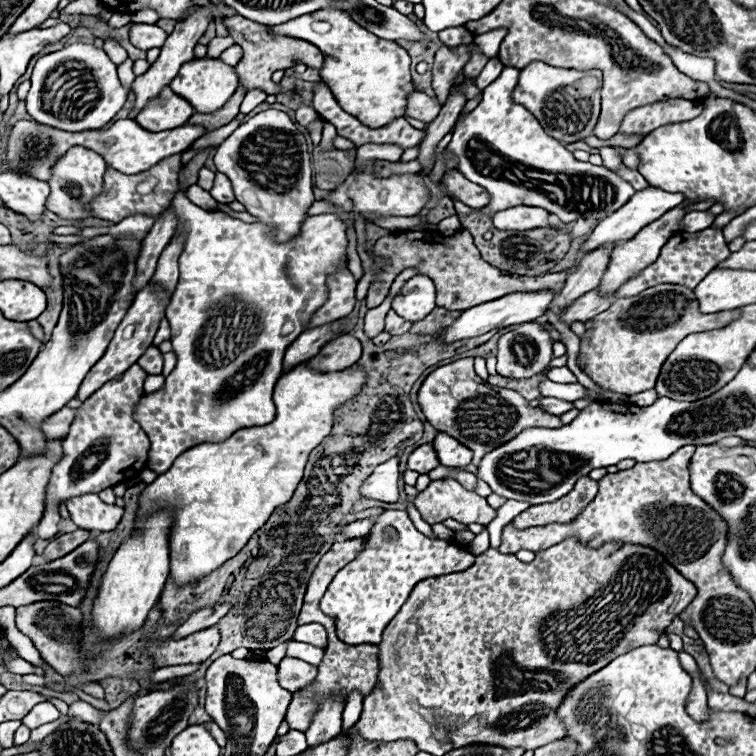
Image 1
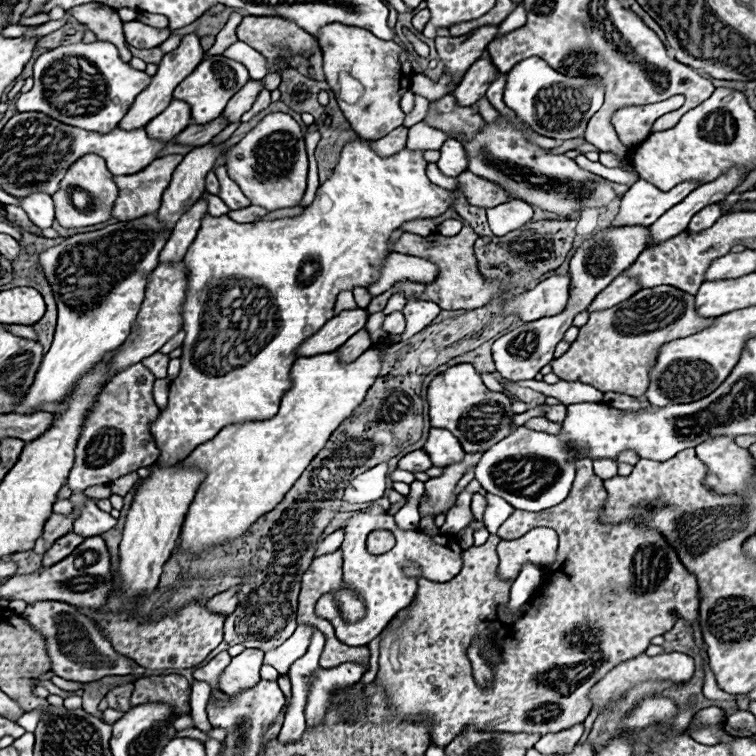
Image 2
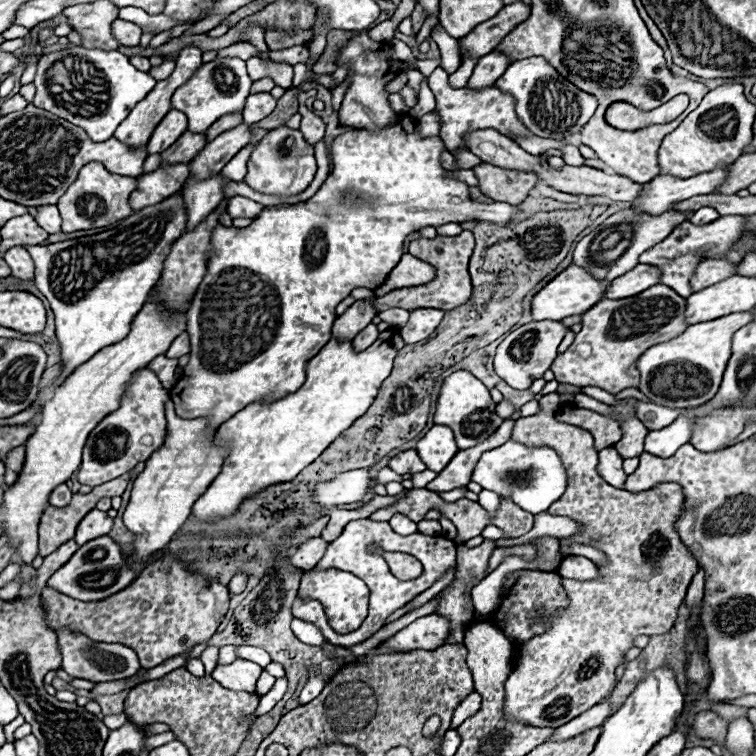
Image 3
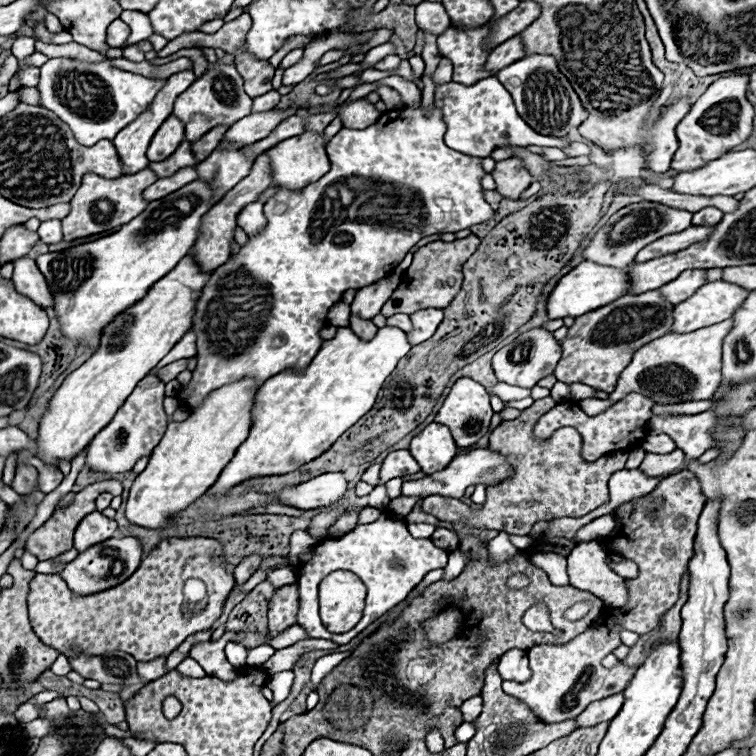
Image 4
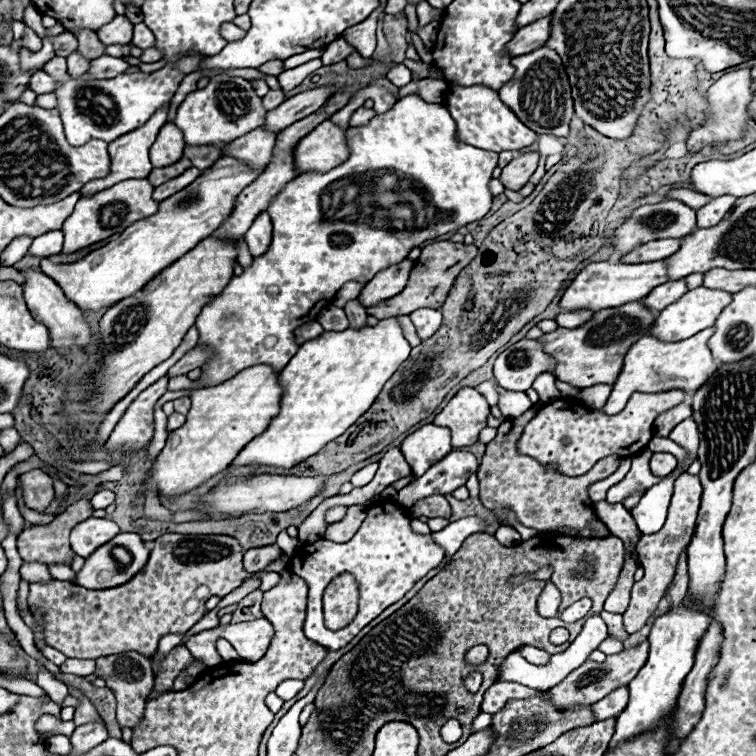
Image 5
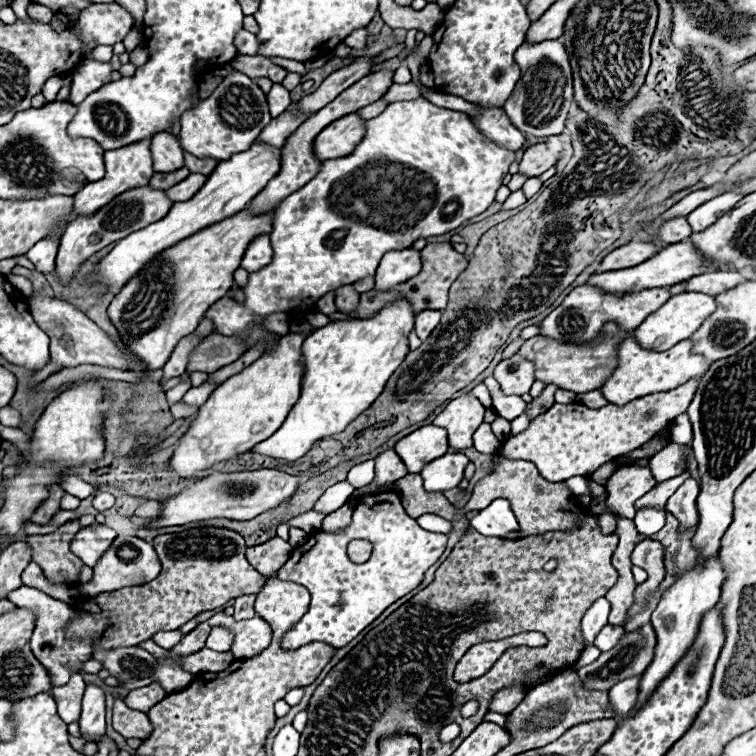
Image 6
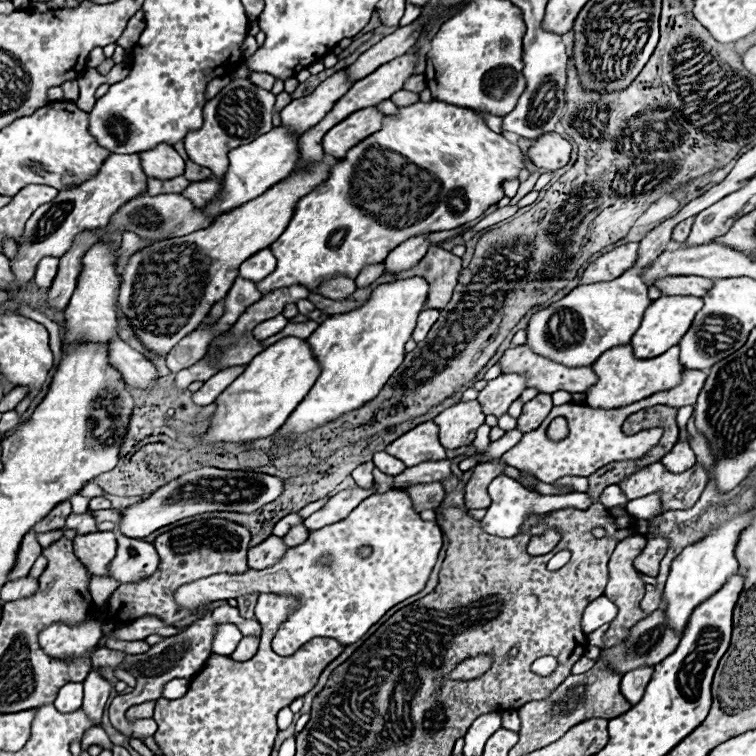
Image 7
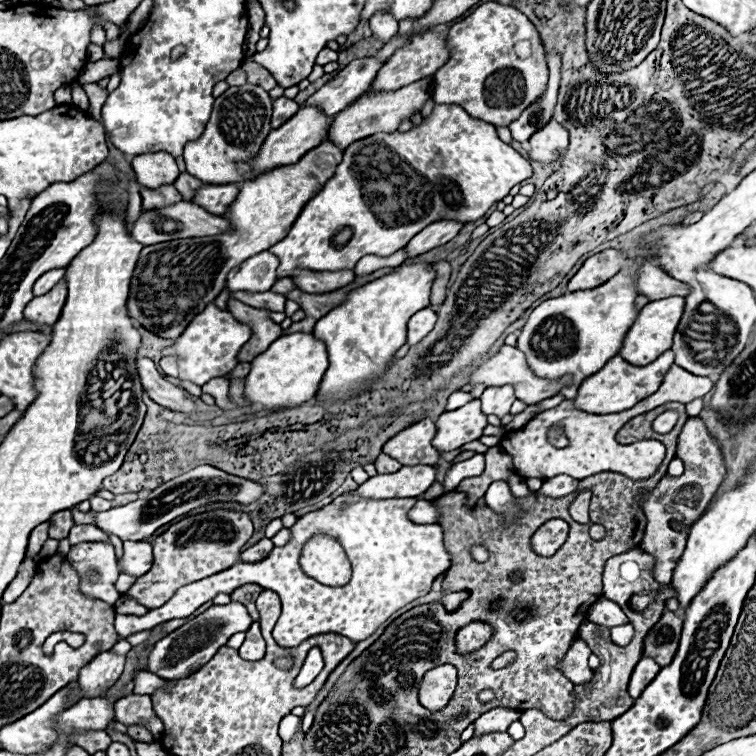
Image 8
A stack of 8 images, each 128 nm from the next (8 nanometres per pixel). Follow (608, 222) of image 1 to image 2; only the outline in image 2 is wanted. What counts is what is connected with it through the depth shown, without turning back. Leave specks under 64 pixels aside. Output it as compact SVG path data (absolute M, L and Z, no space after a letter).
M638 180L624 194L620 212L612 224L654 224L664 212L684 200L698 186L700 182L686 180L682 184L676 184L676 188L664 192L650 182Z

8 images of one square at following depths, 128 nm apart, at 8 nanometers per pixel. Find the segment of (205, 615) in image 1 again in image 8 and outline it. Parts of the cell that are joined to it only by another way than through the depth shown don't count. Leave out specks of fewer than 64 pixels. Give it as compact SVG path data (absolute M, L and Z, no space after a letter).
M264 538L264 540L260 540L258 544L254 544L254 546L250 546L248 550L244 550L242 552L242 562L258 562L258 560L262 560L264 556L268 556L268 552L274 548L274 544L272 544L272 540L268 540L268 538Z

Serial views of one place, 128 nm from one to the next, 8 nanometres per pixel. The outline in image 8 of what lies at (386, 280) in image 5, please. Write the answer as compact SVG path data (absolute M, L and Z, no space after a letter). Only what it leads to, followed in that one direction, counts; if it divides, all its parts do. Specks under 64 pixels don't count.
M438 220L428 224L428 228L424 228L422 232L418 232L408 244L406 244L406 252L408 258L420 256L436 246L442 246L446 242L450 242L460 230L464 228L462 222L458 220Z

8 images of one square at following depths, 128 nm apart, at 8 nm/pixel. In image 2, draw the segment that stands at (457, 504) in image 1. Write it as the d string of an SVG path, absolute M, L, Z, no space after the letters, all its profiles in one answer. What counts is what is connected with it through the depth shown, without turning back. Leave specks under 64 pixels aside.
M480 450L480 454L466 454L462 462L454 462L450 466L444 468L442 476L438 478L430 478L426 480L426 492L428 492L428 500L424 504L420 504L420 514L426 516L426 514L440 514L440 512L448 512L456 498L454 498L454 492L458 480L478 464L478 460L482 458L484 450Z

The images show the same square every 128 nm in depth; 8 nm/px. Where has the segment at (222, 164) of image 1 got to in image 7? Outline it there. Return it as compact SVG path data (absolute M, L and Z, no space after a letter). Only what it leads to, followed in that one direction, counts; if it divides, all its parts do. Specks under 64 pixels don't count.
M368 106L350 114L340 124L336 124L326 132L322 140L324 152L336 158L344 158L348 148L352 148L352 144L358 144L360 140L368 138L372 132L380 130L382 120L384 114L378 110L378 106Z

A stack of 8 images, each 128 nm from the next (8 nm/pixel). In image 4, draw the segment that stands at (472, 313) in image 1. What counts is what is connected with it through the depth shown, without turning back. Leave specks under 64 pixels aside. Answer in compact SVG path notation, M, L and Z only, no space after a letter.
M582 262L578 264L570 274L562 276L558 286L554 288L554 292L548 298L548 318L566 318L566 316L582 316L588 314L596 308L602 308L622 296L628 294L630 288L630 268L612 268L612 266L602 266L596 262Z

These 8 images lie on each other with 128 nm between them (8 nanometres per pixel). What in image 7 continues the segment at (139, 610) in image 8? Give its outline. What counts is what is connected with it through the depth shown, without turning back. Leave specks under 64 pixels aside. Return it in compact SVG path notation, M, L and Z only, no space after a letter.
M142 616L142 618L138 618L136 622L132 622L132 626L128 626L128 628L124 629L116 629L113 632L113 636L119 640L136 641L144 640L148 634L173 636L180 631L181 629L164 624L160 618L154 618L154 616Z

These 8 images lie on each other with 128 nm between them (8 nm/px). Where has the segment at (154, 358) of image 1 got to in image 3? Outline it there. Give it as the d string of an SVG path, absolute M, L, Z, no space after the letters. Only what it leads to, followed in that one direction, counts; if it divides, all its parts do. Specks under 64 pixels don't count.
M160 356L160 358L156 358L156 360L152 360L152 364L148 364L148 368L160 378L160 382L162 382L162 386L166 388L166 390L170 390L172 386L174 386L174 370L176 370L176 366L178 366L178 360L170 360L170 358L166 358L166 356Z

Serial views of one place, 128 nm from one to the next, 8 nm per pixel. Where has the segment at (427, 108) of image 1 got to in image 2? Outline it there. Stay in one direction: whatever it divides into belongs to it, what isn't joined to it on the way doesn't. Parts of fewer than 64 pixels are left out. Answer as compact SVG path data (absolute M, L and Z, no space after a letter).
M452 94L440 98L436 102L436 108L430 106L424 122L446 132L450 138L460 140L460 142L472 140L486 124L476 108L460 106Z

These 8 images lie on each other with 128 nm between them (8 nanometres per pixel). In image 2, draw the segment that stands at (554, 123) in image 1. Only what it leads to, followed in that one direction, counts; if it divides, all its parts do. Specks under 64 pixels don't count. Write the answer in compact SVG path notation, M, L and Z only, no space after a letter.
M532 56L518 62L506 74L504 104L512 108L536 134L570 140L584 134L588 120L600 110L604 100L602 84L598 78L572 78L550 68L542 58Z

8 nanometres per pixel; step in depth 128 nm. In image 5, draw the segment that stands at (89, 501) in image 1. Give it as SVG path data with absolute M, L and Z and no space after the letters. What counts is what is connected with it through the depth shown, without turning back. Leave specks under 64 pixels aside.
M88 518L84 522L80 522L72 534L70 534L70 546L72 550L82 556L88 558L96 548L100 548L102 544L106 544L108 540L112 540L118 534L118 526L112 520L106 518Z

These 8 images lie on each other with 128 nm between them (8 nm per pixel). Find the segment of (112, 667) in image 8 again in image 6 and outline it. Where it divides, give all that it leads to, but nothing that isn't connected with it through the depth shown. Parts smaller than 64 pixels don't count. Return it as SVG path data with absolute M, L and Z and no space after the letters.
M86 684L86 692L82 698L82 716L80 716L80 732L82 738L86 736L102 736L106 732L104 720L104 690Z

